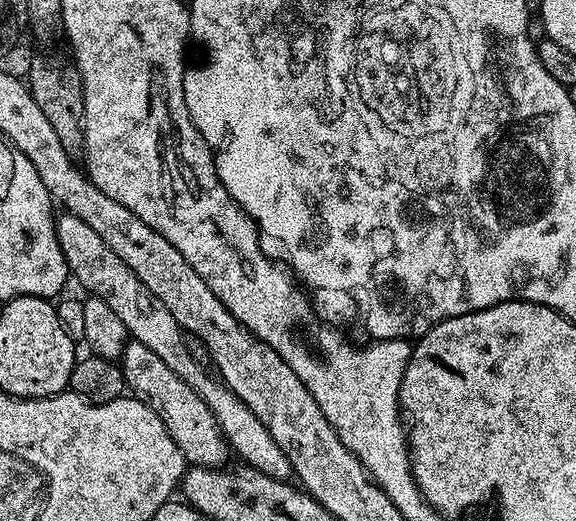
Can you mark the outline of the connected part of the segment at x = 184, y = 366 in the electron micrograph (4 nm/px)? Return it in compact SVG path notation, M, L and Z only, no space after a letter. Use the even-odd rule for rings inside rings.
M62 214L57 217L56 227L58 241L66 255L73 279L78 279L90 296L99 296L101 300L108 302L108 306L112 306L116 318L124 322L130 340L138 340L148 346L148 350L152 350L152 354L156 354L156 358L160 358L160 362L164 362L164 366L168 366L172 374L180 374L180 378L184 378L184 382L188 382L188 386L192 386L192 390L196 390L204 398L208 410L214 412L223 438L233 453L243 459L241 461L245 465L274 480L289 481L292 473L288 454L284 454L284 450L276 446L276 438L272 438L272 434L268 434L256 414L252 414L252 410L248 410L248 406L244 406L244 402L234 396L234 391L226 387L221 379L213 375L210 377L205 372L207 369L198 364L196 358L192 358L187 337L176 318L172 318L168 306L164 306L164 302L160 302L160 298L156 298L156 294L152 294L152 290L148 290L148 286L144 286L144 282L140 282L140 278L136 278L136 274L132 274L132 270L128 270L128 266L124 266L124 262L120 262L116 254L112 254L112 250L108 250L108 246L104 246L104 238L100 238L100 234L96 234L96 230L88 226L88 222L80 222L80 218Z

